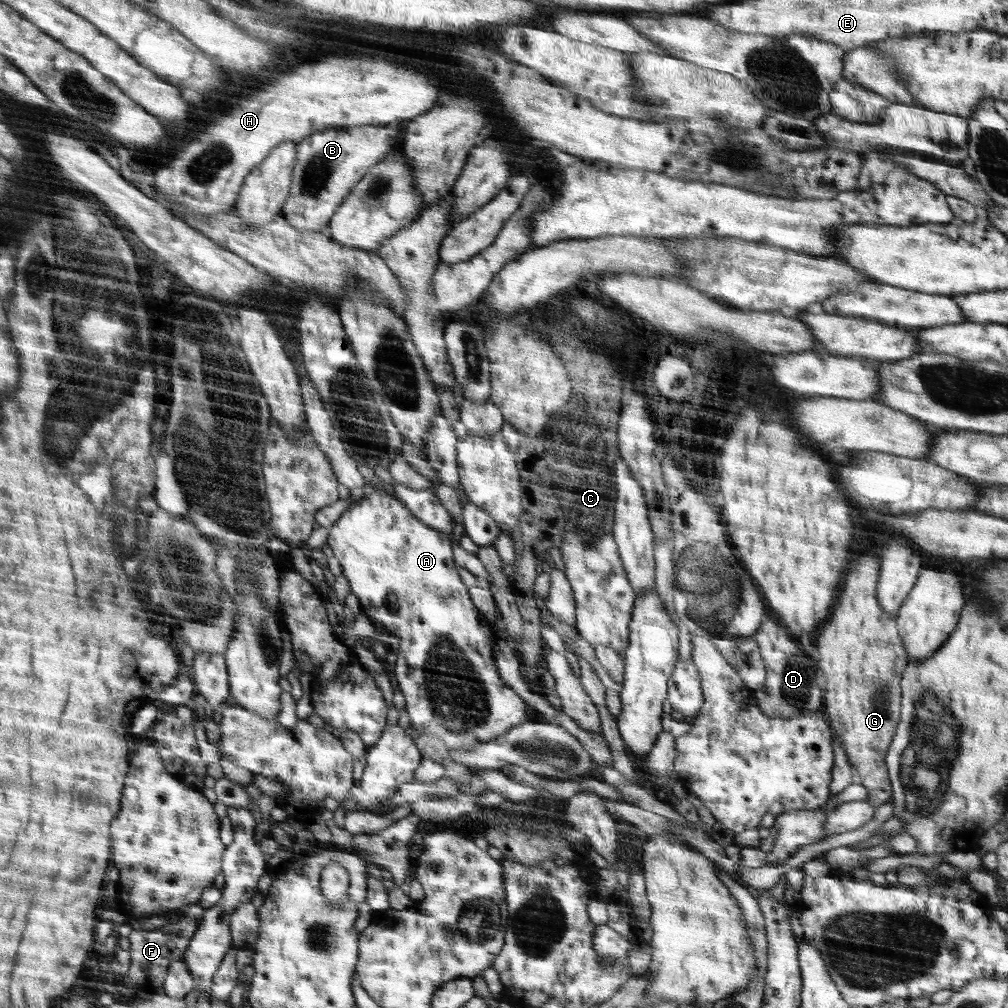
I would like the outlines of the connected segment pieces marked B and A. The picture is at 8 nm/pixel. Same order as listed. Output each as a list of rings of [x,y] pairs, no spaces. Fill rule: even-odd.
[[[354,126],[326,128],[298,142],[297,162],[293,168],[292,190],[281,214],[302,232],[321,232],[345,202],[358,182],[384,158],[398,136],[398,126]]]
[[[376,493],[353,502],[328,529],[329,550],[338,558],[351,593],[358,597],[359,612],[400,639],[394,670],[405,698],[409,728],[416,737],[433,734],[443,740],[447,749],[463,750],[488,742],[526,720],[528,706],[498,674],[492,628],[490,624],[478,624],[478,609],[468,598],[468,588],[454,566],[451,540],[418,520],[401,501]]]

